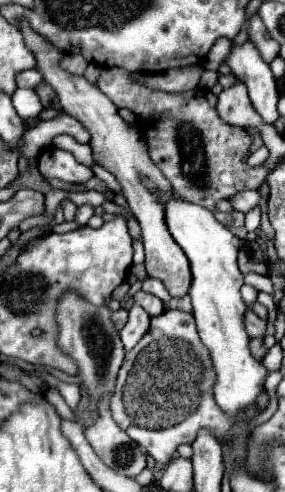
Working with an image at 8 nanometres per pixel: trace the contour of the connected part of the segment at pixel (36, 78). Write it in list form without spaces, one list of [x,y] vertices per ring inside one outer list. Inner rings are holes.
[[[35,68],[17,74],[17,86],[19,86],[19,88],[31,88],[31,90],[33,90],[33,88],[37,88],[37,84],[43,84],[43,82],[45,82],[45,80],[43,80],[41,72],[37,72]]]

